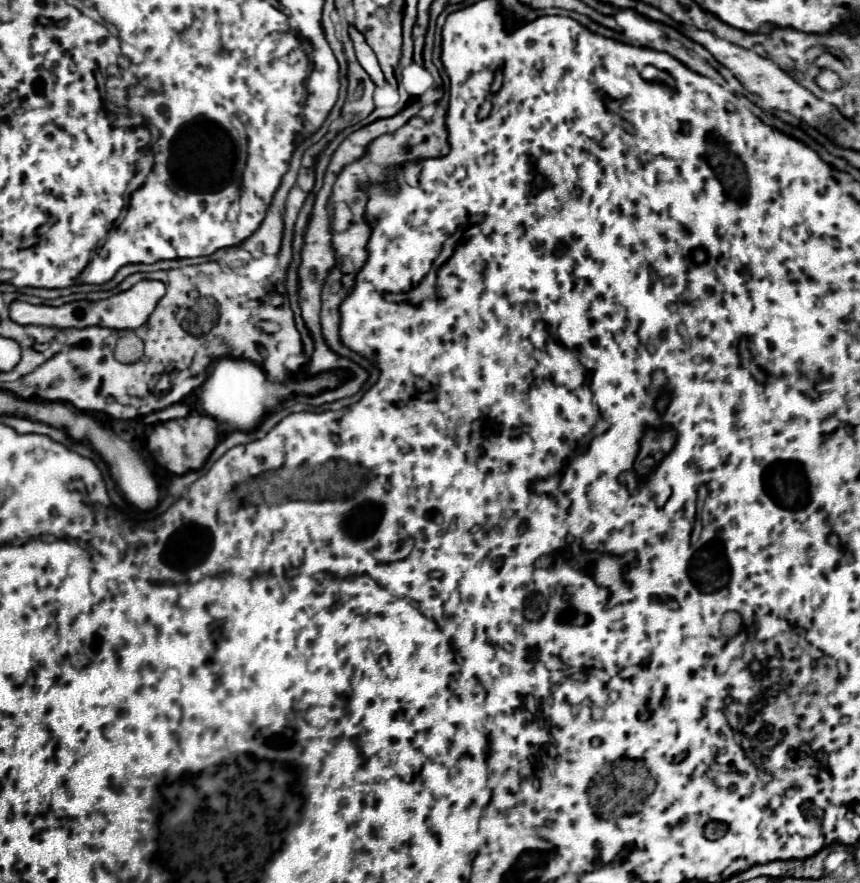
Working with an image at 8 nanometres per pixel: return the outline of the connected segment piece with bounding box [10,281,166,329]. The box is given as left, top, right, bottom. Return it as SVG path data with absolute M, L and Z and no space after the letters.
M140 281L128 291L122 291L118 295L112 295L102 301L74 301L60 307L50 305L30 305L24 301L14 301L10 305L10 319L18 325L44 325L44 327L108 327L108 329L136 329L146 323L148 315L154 311L160 297L166 293L166 287L162 281Z

